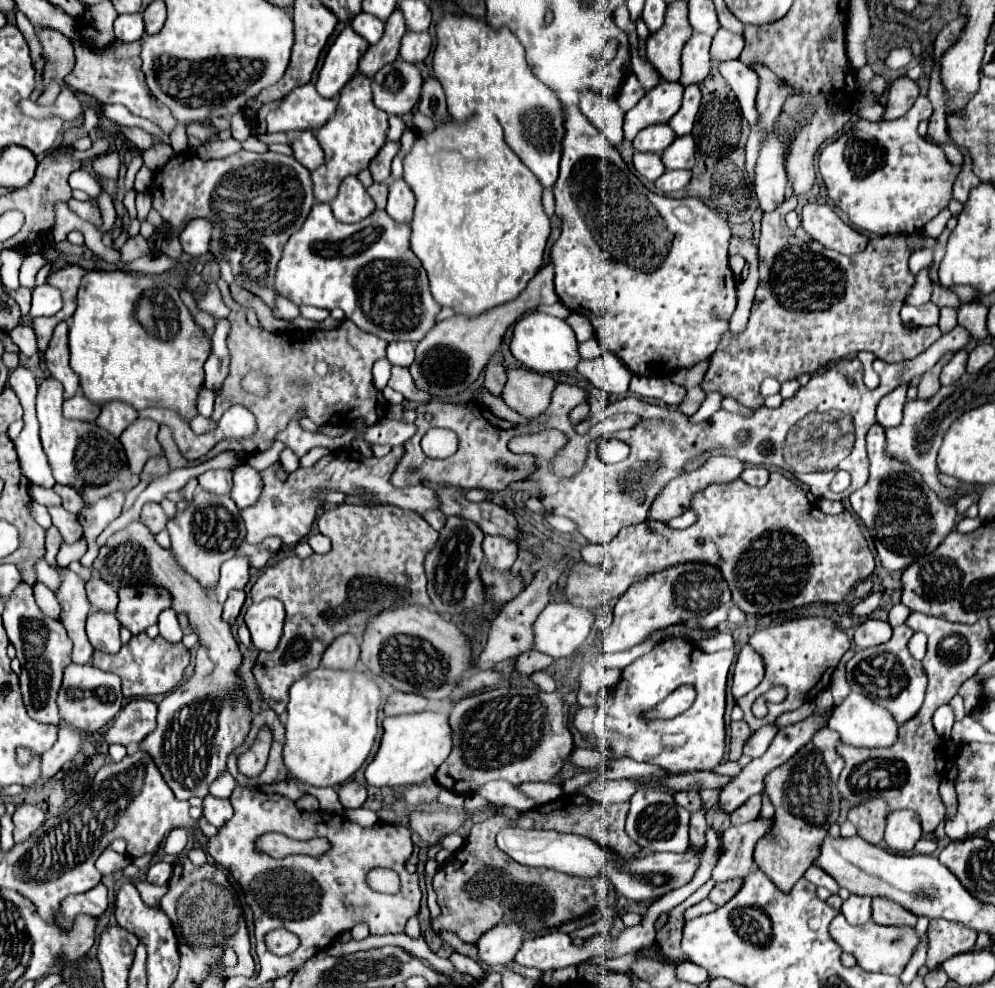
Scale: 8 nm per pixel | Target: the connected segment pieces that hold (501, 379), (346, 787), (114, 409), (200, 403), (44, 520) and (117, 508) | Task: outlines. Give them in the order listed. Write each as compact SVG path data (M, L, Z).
M500 351L492 357L492 361L490 361L488 367L486 367L484 385L486 385L486 389L488 389L492 395L502 397L502 391L504 391L504 385L506 385L506 369L502 367Z
M348 781L348 783L340 785L338 797L340 797L340 803L344 805L344 809L356 809L356 807L364 805L368 795L366 795L366 787L362 787L356 781Z
M110 401L102 405L102 413L96 419L96 425L110 431L114 437L120 437L120 433L138 417L138 411L122 401Z
M202 387L198 401L196 401L196 409L200 415L212 415L212 407L214 407L214 393L210 393L206 387Z
M28 503L28 511L30 511L30 515L34 517L34 521L36 521L38 525L42 525L44 529L52 527L50 513L48 513L48 509L46 509L44 505L38 505L38 503Z
M116 491L100 501L96 501L96 505L92 507L84 507L80 511L80 525L84 527L84 537L86 541L92 539L96 541L96 537L104 531L104 527L116 519L116 515L120 515L124 505L124 491Z

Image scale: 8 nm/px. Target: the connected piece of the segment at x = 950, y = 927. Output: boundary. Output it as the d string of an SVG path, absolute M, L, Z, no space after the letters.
M932 919L928 925L928 959L926 967L934 969L942 961L970 951L974 947L974 931L946 919Z

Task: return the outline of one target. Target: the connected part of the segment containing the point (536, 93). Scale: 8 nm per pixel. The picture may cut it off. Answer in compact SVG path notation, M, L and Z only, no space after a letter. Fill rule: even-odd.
M446 15L438 23L436 33L438 33L438 45L434 51L434 73L444 87L444 93L448 99L448 113L450 113L452 121L466 123L476 113L478 105L486 105L500 121L500 125L504 129L504 141L508 143L508 147L538 177L538 181L542 183L544 189L554 187L554 183L558 179L560 141L564 135L564 127L562 127L564 113L562 113L562 105L560 105L560 99L556 97L556 93L532 75L532 71L524 59L522 43L514 35L510 35L510 31L506 31L506 29L494 31L482 19L458 17L458 15Z

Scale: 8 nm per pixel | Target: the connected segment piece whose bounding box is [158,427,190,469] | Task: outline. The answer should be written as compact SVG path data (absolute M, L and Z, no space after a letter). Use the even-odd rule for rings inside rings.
M160 427L160 431L158 431L158 441L160 441L160 445L162 447L166 447L166 451L164 451L164 455L168 457L168 461L170 461L170 467L172 469L178 469L178 467L188 467L190 463L174 463L174 449L176 449L176 445L174 445L174 439L170 437L170 429L168 427Z

